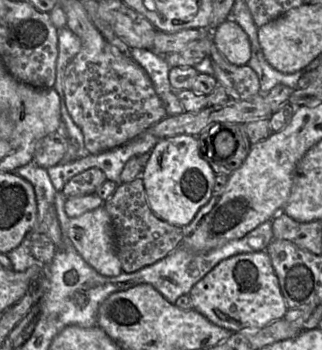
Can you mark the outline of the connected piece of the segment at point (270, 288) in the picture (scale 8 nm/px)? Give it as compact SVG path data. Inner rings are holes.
M266 251L243 253L221 261L190 291L193 309L233 333L263 328L284 319L288 308Z

